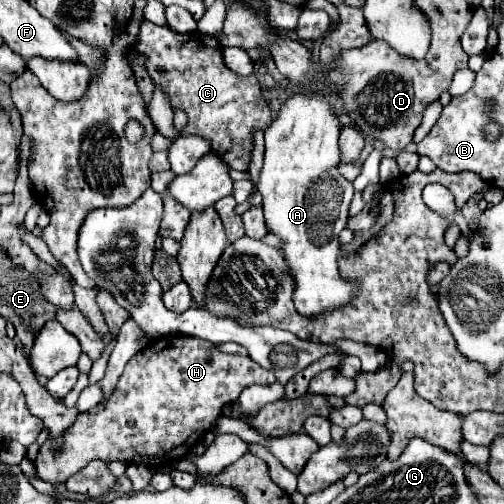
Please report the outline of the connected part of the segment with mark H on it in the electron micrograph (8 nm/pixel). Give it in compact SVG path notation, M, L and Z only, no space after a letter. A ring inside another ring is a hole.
M165 337L151 341L145 351L133 355L129 365L125 365L123 375L117 381L115 391L103 403L93 407L91 411L79 413L77 421L61 435L59 443L45 441L37 455L37 475L49 483L65 483L65 479L73 477L81 471L89 461L123 461L127 465L147 465L159 467L169 461L169 455L189 451L213 425L223 405L235 403L241 389L247 385L273 385L275 375L267 373L263 367L255 363L249 356L223 353L215 349L213 343L191 337Z

